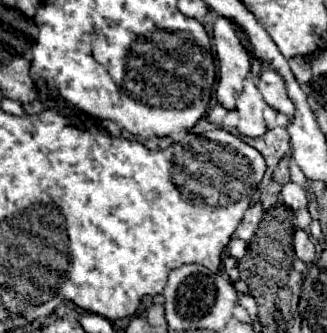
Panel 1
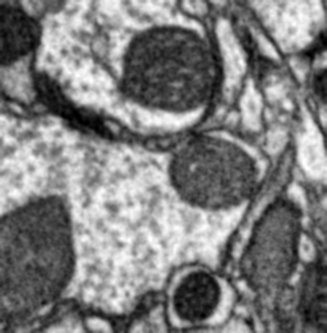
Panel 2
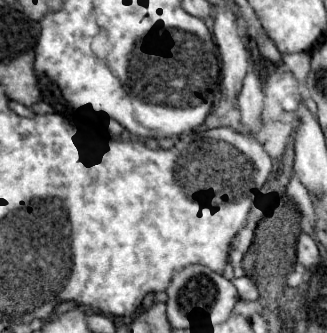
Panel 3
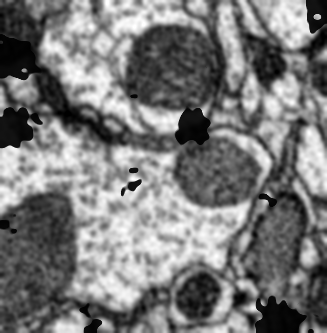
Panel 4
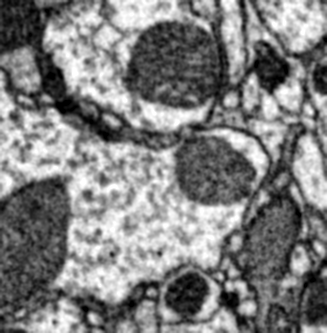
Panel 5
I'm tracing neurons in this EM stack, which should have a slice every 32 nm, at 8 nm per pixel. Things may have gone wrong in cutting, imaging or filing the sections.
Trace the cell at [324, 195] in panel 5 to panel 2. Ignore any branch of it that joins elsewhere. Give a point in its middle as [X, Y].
[310, 156]

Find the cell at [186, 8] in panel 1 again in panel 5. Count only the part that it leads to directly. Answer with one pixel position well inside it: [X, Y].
[204, 2]

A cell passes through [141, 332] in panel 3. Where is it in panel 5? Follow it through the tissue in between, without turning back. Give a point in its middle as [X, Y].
[127, 329]

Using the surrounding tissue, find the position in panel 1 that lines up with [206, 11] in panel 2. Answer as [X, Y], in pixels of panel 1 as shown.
[206, 11]

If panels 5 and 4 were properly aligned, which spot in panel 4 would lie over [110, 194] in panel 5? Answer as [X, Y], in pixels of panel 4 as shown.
[117, 200]

